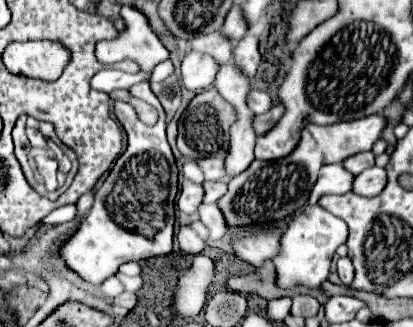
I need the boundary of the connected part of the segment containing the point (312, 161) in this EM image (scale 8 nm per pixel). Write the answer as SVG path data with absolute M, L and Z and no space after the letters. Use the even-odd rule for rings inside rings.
M382 114L330 126L308 124L302 130L300 142L294 152L290 152L290 156L284 156L282 160L254 160L242 174L228 182L228 192L216 202L226 216L228 228L238 228L244 224L272 224L276 218L284 220L286 216L294 214L308 202L310 190L318 178L318 170L324 164L340 164L348 156L370 150L372 144L380 138L384 126L386 120Z

